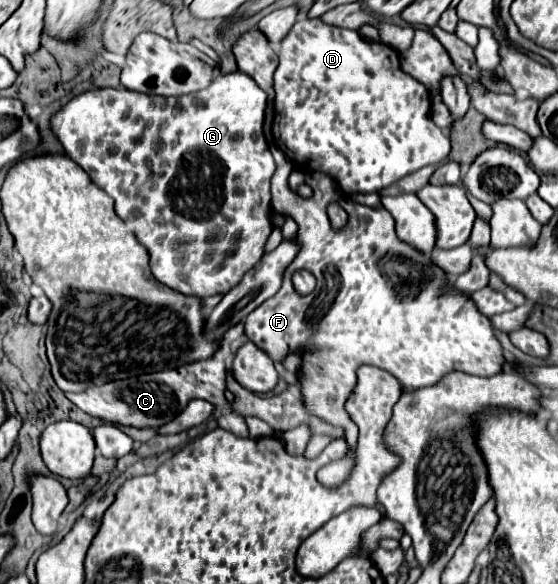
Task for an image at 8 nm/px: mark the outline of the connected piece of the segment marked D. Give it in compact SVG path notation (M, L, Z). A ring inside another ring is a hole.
M300 19L292 31L286 35L286 39L282 41L280 47L280 63L278 69L274 71L274 89L276 89L276 115L274 115L274 139L278 149L288 157L288 161L298 169L298 171L320 171L324 175L328 175L330 179L334 179L340 187L340 191L344 195L354 195L354 193L378 193L390 185L394 185L398 179L418 171L420 167L426 167L430 163L442 163L448 159L450 153L450 139L448 135L438 129L434 125L434 121L430 119L430 91L418 83L414 77L406 75L400 69L400 57L394 49L390 49L384 43L374 43L374 41L364 41L356 31L352 29L342 29L342 27L334 27L328 25L320 19Z

